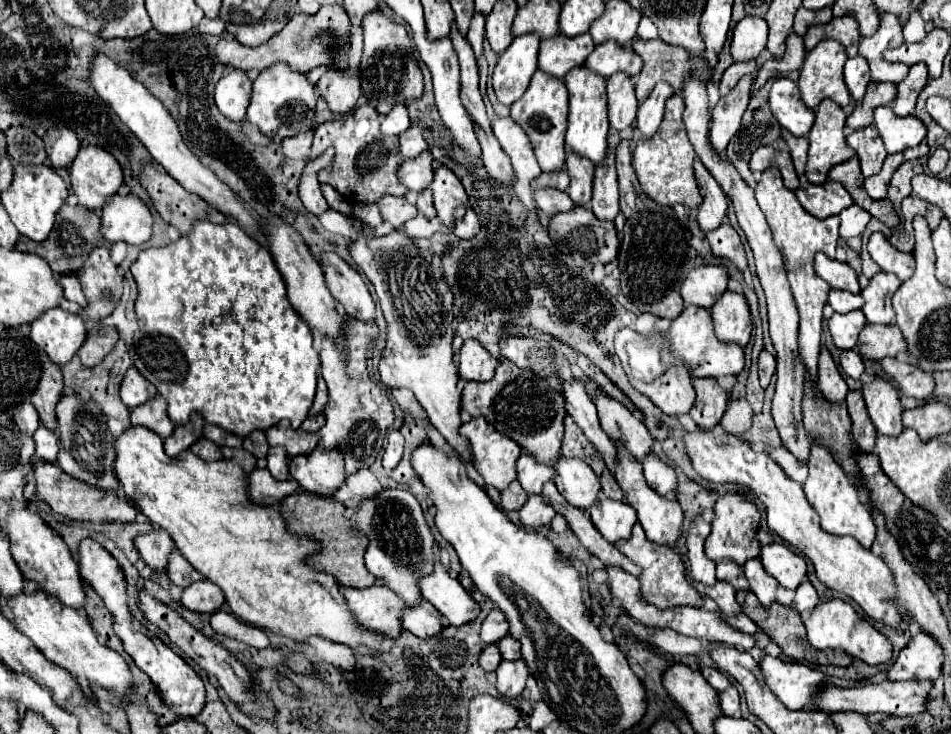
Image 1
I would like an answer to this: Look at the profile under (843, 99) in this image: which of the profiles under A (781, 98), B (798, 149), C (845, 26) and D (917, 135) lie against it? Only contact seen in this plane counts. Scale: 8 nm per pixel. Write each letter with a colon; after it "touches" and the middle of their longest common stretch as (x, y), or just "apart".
A: touches (800, 98)
B: apart
C: touches (834, 40)
D: apart

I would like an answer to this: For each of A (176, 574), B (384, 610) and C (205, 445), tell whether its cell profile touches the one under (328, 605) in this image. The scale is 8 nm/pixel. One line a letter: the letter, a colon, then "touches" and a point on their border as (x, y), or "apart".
A: touches (190, 563)
B: touches (354, 619)
C: touches (203, 458)

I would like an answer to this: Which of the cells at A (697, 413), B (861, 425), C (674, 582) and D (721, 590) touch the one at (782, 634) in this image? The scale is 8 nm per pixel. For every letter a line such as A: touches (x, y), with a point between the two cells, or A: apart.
A: apart
B: apart
C: apart
D: touches (737, 602)

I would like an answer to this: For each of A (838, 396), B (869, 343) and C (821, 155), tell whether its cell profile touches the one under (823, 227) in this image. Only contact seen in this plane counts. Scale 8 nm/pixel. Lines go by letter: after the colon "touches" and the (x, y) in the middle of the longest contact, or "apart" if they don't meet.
A: touches (817, 370)
B: apart
C: apart

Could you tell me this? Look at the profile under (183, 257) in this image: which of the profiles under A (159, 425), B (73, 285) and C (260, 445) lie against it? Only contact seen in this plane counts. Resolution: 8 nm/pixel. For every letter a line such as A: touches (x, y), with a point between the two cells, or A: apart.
A: touches (166, 409)
B: apart
C: touches (252, 431)

